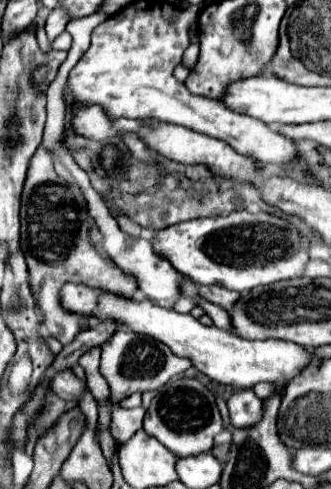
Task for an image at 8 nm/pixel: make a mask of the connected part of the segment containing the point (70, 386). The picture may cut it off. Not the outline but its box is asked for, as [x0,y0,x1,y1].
[51,369,83,401]

